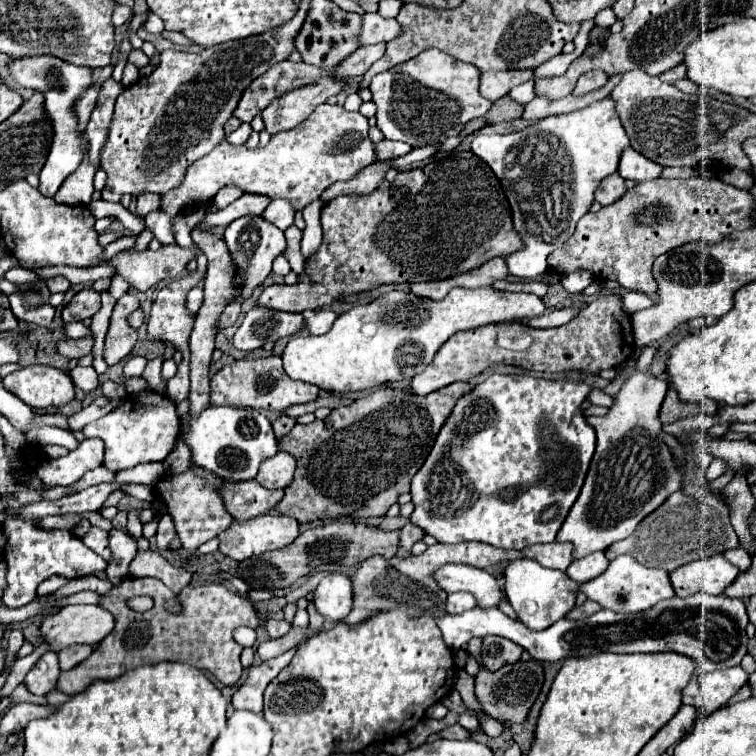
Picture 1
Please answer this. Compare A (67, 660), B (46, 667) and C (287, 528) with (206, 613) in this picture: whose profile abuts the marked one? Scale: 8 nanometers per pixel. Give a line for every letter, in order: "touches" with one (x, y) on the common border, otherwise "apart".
A: touches (79, 662)
B: touches (57, 678)
C: apart

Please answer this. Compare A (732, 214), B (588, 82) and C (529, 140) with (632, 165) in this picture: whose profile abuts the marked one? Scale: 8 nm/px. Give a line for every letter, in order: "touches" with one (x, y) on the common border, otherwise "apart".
A: touches (648, 179)
B: apart
C: touches (619, 158)

